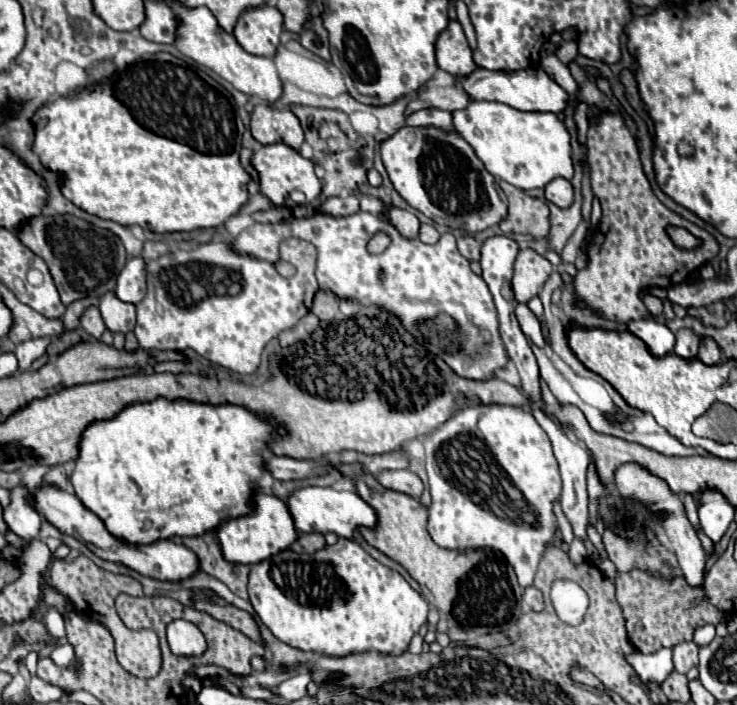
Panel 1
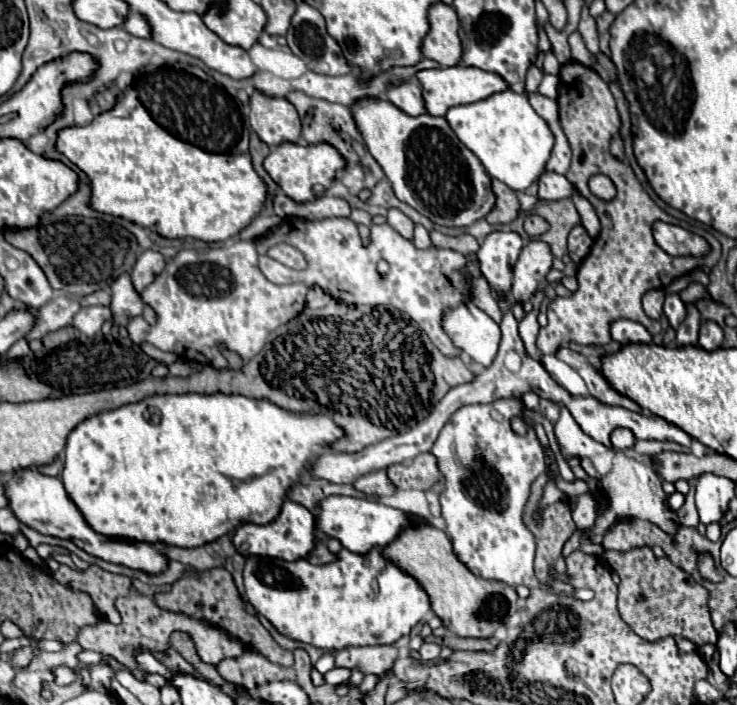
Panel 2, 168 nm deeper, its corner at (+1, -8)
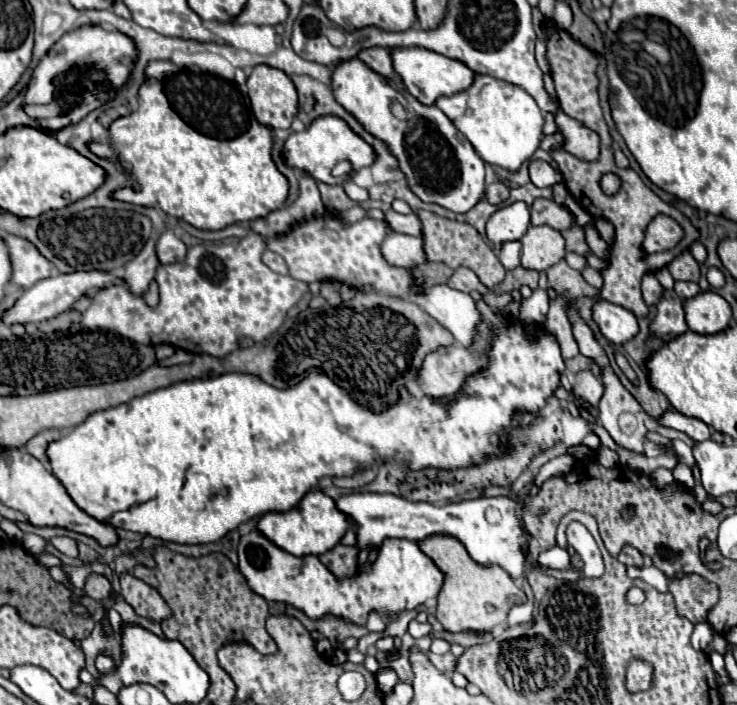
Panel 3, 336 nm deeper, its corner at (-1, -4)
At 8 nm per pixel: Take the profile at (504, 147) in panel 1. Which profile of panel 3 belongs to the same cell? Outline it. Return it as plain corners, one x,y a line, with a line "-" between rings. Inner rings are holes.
476,74
476,82
464,90
464,94
440,98
436,106
470,140
486,164
504,168
508,172
518,172
524,162
530,162
544,138
544,114
536,106
534,98
524,94
524,90
518,86
500,82
492,76

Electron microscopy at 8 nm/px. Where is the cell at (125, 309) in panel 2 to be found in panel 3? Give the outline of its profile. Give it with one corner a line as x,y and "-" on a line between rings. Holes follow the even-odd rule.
150,238
144,244
144,250
124,266
124,286
134,294
134,296
144,296
148,292
148,284
152,282
158,262
156,262
156,252
154,252
154,238

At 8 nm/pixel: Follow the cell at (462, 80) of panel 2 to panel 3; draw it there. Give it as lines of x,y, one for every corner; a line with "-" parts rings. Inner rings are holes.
424,48
394,50
392,64
394,64
396,74
402,78
404,88
426,106
434,106
436,100
442,96
452,96
452,94
464,92
474,82
474,72
468,66
464,66
462,62
456,62
452,58
444,58
442,54
436,54
432,50
424,50

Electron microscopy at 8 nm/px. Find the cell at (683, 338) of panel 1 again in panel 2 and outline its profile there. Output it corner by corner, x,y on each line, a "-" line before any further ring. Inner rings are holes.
694,302
686,304
688,308
688,314
686,314
686,320
682,322
682,326
676,330
676,344
678,346
694,346
698,344
699,328
701,324
700,312
696,308

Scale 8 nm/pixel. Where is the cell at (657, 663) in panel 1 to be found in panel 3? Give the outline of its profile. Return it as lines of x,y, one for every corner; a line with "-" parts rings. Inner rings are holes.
696,624
694,626
694,634
692,634
692,644
696,644
696,642
702,642
704,644
704,650
706,650
706,646
710,644
710,640
712,640
712,636
714,636
714,630
708,626
708,624

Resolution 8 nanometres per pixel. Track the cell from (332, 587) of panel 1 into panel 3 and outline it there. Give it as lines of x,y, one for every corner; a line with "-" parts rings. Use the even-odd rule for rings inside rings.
256,530
240,538
238,558
238,568
248,586
264,600
292,606
312,620
320,620
330,614
358,626
366,624
370,612
378,612
384,620
390,620
404,610
418,608
428,598
436,598
444,578
416,542
400,542
400,538
388,538
388,542
380,546
376,560
358,564
356,574
348,578
336,578
312,554
298,558
278,546
272,546
272,542
268,542
262,534
256,534

